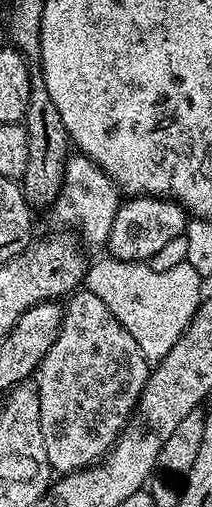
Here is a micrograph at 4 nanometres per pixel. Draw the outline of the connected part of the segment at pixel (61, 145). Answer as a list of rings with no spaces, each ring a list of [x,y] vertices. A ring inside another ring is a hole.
[[[38,71],[32,75],[30,107],[26,107],[22,123],[26,127],[26,139],[30,139],[30,163],[22,178],[22,188],[31,208],[38,211],[43,205],[44,208],[51,206],[60,194],[64,186],[64,168],[70,156],[70,138],[62,123],[62,115],[58,115],[58,107],[54,107],[54,99],[50,99],[50,91],[46,91],[44,77]]]

